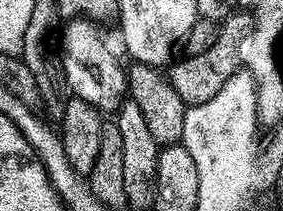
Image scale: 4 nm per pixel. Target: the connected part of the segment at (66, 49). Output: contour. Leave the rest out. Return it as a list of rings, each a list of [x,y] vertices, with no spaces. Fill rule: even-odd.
[[[74,16],[69,19],[70,22],[61,27],[60,30],[60,53],[62,55],[62,67],[69,93],[75,98],[84,100],[92,104],[99,112],[117,111],[118,105],[127,97],[127,71],[124,66],[114,59],[112,51],[106,47],[106,42],[102,39],[99,23],[90,21],[83,16]]]

